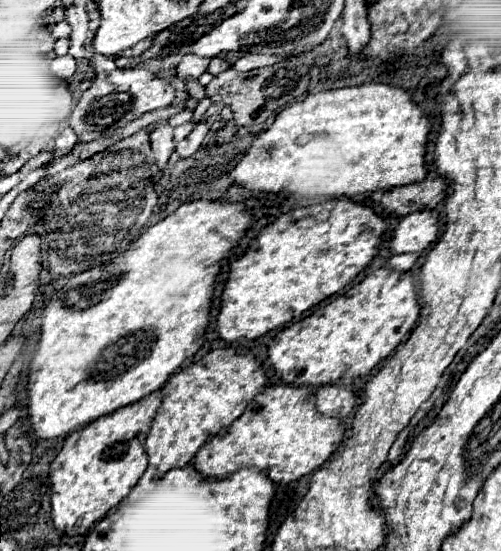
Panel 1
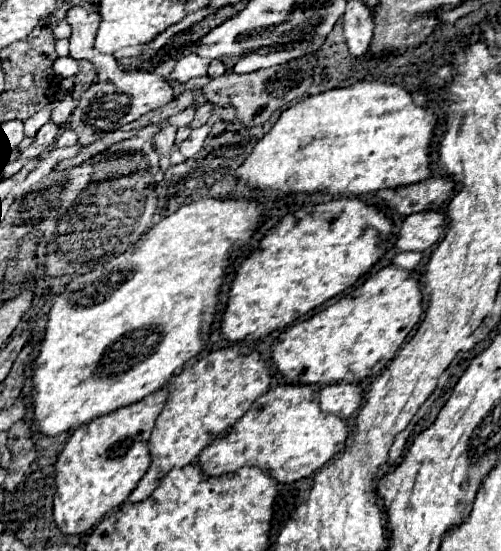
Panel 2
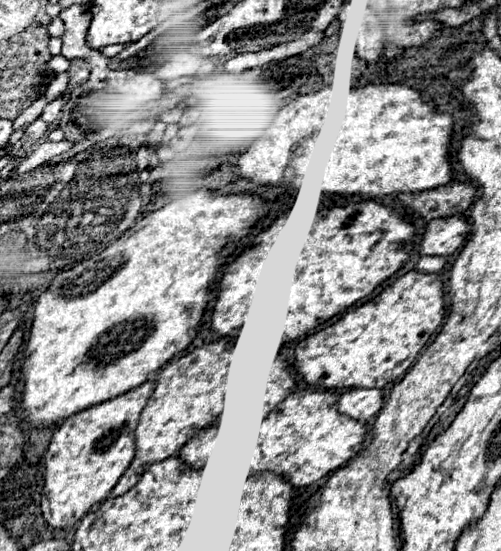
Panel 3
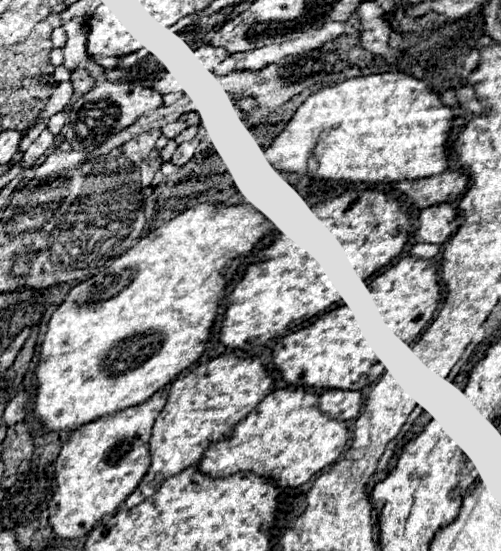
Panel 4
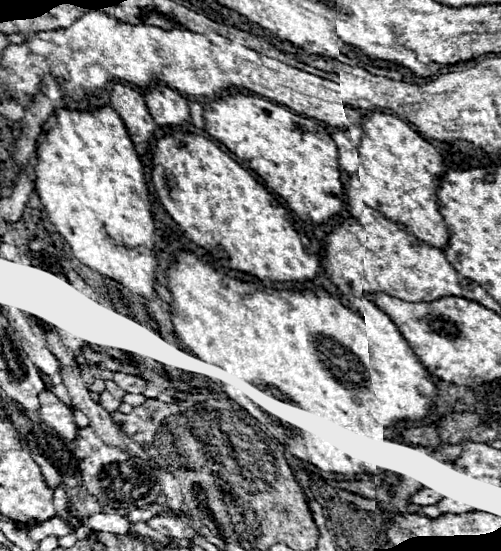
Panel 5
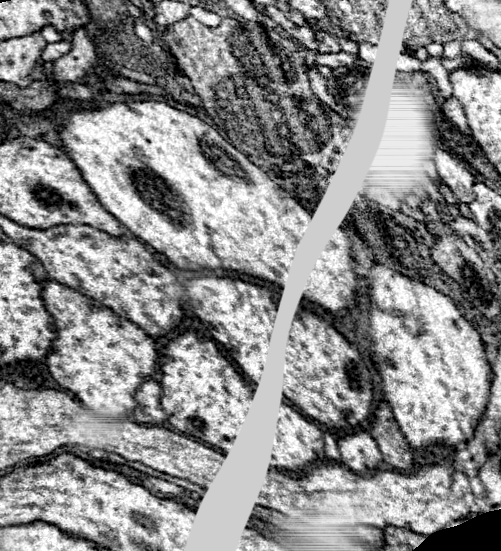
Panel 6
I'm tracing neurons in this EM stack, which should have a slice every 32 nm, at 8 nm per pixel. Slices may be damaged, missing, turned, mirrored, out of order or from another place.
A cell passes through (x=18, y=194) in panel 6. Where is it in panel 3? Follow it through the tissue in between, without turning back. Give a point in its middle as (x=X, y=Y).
(x=88, y=456)

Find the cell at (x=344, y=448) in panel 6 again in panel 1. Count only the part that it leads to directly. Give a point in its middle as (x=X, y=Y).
(x=416, y=231)

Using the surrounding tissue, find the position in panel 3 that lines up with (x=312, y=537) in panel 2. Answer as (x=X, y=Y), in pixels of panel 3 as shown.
(x=321, y=540)

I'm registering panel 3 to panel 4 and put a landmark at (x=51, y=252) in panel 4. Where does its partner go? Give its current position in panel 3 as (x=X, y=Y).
(x=39, y=241)

